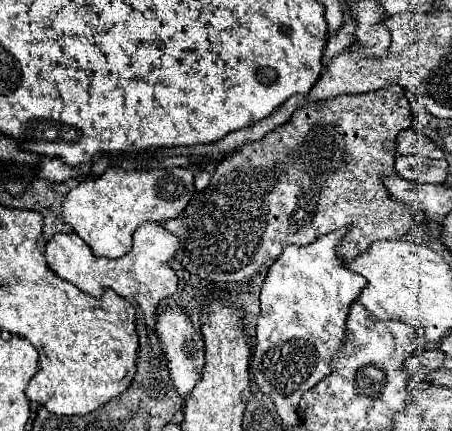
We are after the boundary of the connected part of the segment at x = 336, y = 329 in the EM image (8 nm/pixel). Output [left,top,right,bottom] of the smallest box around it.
[252,229,366,415]

